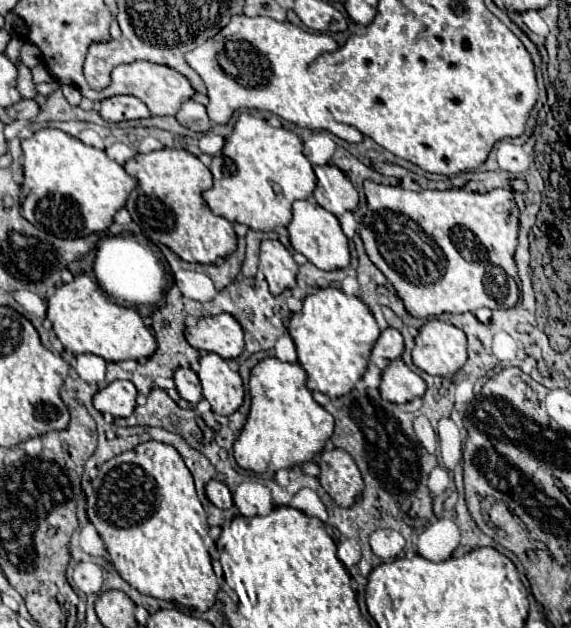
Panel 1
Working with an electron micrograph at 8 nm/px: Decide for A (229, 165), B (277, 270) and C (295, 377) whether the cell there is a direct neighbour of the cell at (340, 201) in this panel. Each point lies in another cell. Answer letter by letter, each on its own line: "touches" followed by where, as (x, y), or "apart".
A: touches (316, 179)
B: apart
C: apart

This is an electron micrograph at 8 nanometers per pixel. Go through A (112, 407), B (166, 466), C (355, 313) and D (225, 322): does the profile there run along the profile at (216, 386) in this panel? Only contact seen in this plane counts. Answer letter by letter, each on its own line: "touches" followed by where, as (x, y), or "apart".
A: apart
B: apart
C: apart
D: touches (218, 354)

